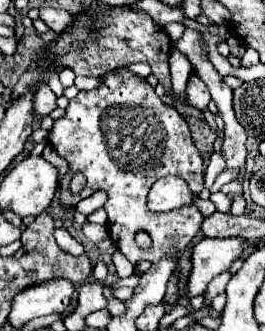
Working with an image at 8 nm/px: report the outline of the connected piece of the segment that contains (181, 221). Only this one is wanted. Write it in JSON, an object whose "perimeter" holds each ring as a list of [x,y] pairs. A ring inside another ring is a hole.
{"perimeter":[[[116,69],[104,77],[100,89],[80,91],[70,101],[66,115],[54,123],[50,145],[70,163],[68,175],[60,181],[62,205],[74,207],[80,199],[104,189],[108,195],[108,233],[132,265],[138,265],[142,259],[156,263],[168,251],[184,251],[188,241],[200,231],[204,217],[194,203],[166,213],[152,213],[146,207],[146,195],[160,177],[182,177],[196,197],[204,183],[202,155],[194,147],[188,123],[174,107],[162,103],[146,79]],[[74,173],[86,177],[86,185],[80,193],[70,191]],[[138,231],[150,235],[152,245],[148,251],[134,243]]]}

